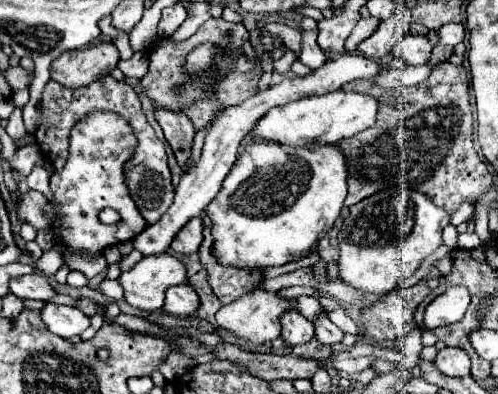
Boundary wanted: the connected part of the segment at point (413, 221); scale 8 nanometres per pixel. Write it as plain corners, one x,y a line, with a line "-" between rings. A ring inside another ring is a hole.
386,188
384,192
376,192
376,196
368,196
368,200
362,200
360,204
350,208
350,214
344,218
342,230
338,232
340,280
364,292
388,294
402,280
410,278
426,256
430,256
442,246
442,230
448,224
448,220
450,216
444,212
444,208
436,206
422,192
412,192
406,188

